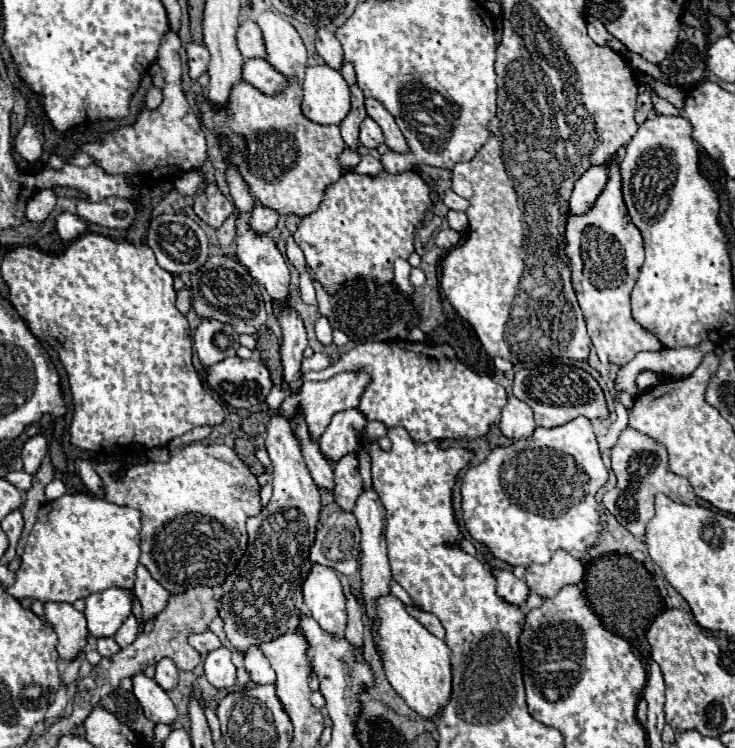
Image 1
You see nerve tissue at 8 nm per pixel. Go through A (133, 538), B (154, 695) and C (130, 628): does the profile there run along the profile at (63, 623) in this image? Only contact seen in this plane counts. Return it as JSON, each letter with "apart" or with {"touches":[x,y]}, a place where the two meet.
{"A":{"touches":[58,601]},"B":"apart","C":"apart"}

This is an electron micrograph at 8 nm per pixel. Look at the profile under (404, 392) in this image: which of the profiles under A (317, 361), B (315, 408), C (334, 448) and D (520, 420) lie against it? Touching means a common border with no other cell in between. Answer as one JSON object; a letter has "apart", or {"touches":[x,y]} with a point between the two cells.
{"A":{"touches":[320,369]},"B":{"touches":[344,371]},"C":{"touches":[362,412]},"D":{"touches":[501,410]}}

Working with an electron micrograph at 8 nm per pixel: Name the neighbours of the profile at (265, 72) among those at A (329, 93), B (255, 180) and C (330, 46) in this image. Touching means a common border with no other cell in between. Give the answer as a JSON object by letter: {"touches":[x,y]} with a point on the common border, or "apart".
{"A":"apart","B":{"touches":[263,91]},"C":"apart"}

